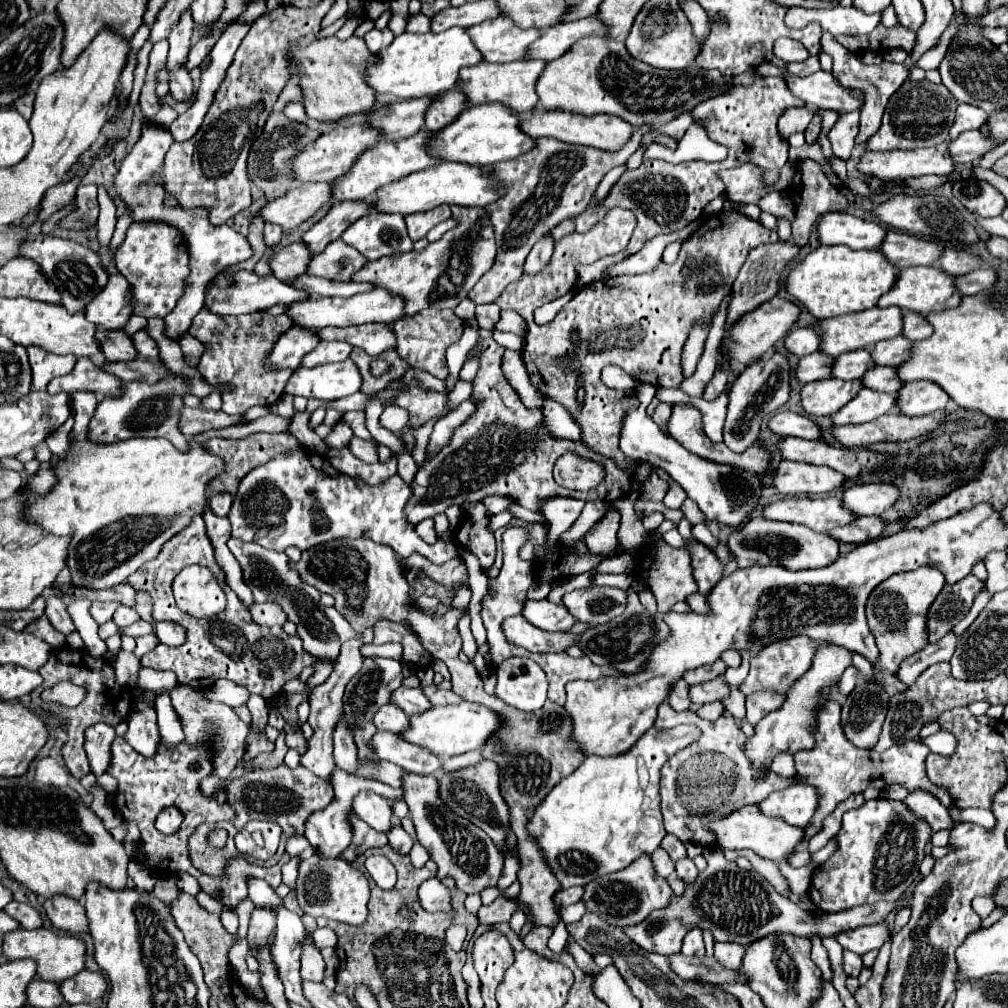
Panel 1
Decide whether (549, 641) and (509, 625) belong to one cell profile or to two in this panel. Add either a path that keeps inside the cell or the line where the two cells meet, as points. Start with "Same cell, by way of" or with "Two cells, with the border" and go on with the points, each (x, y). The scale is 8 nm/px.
Same cell, by way of (527, 636)

